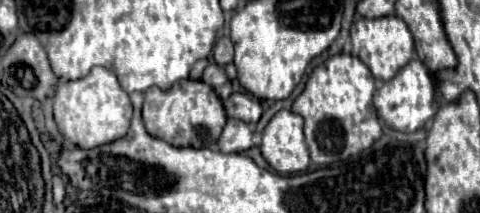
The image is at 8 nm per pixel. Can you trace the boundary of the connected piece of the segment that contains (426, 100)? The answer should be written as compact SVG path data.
M411 60L405 68L399 70L397 76L383 82L383 86L373 94L373 106L377 110L377 116L383 118L383 122L393 130L415 132L423 128L437 112L435 86L425 64L421 60Z

